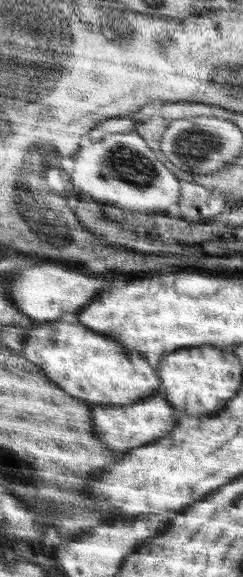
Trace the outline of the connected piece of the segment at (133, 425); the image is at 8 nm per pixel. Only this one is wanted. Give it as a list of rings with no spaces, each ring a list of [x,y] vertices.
[[[150,398],[129,405],[108,405],[108,408],[92,408],[92,413],[94,413],[97,436],[121,454],[164,438],[177,426],[178,420],[184,415],[184,412],[174,410],[164,398]]]

